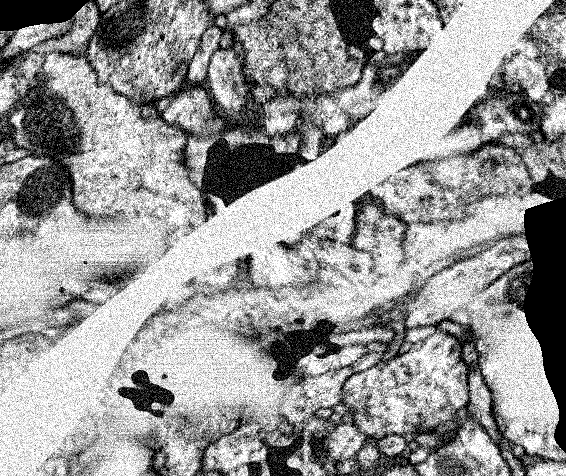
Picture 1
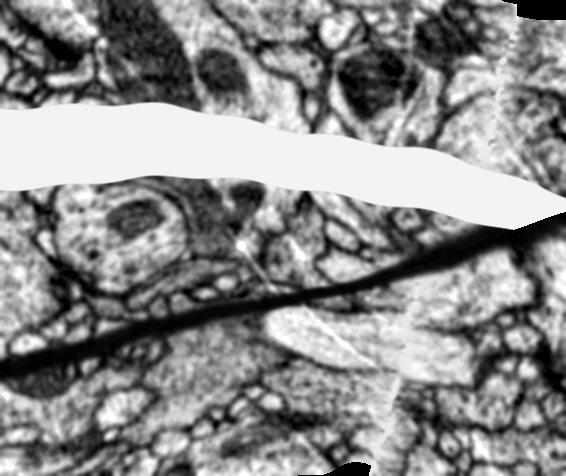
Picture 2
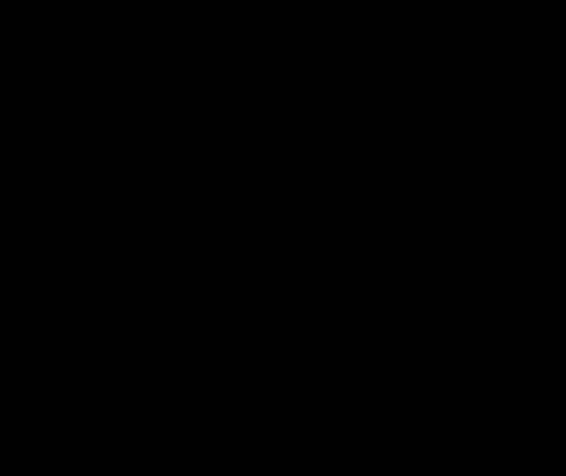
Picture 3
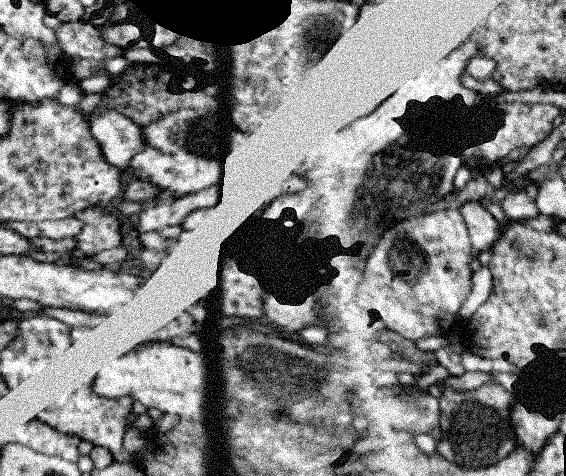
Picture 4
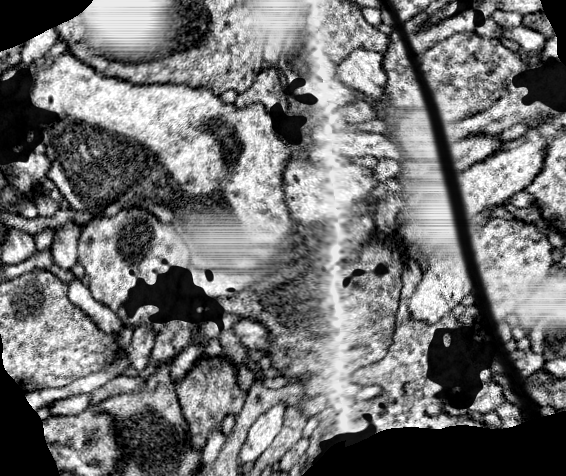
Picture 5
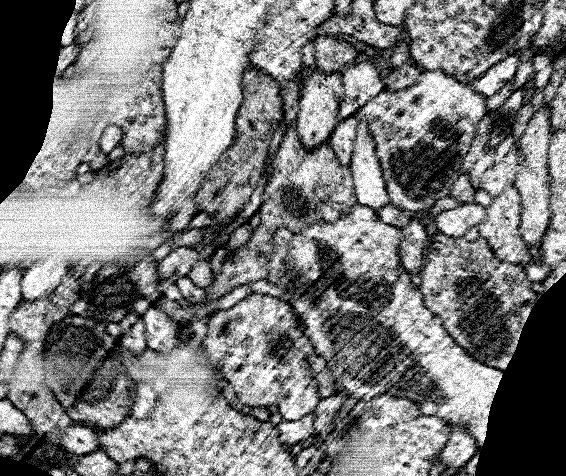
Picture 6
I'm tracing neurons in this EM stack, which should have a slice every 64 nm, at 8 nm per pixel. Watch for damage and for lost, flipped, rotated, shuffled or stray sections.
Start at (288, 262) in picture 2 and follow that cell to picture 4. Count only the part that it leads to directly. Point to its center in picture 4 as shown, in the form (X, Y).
(239, 295)

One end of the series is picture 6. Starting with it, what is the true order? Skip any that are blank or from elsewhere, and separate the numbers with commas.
6, 2, 4, 5, 1

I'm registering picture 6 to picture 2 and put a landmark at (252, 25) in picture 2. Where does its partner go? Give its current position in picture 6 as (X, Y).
(427, 276)

